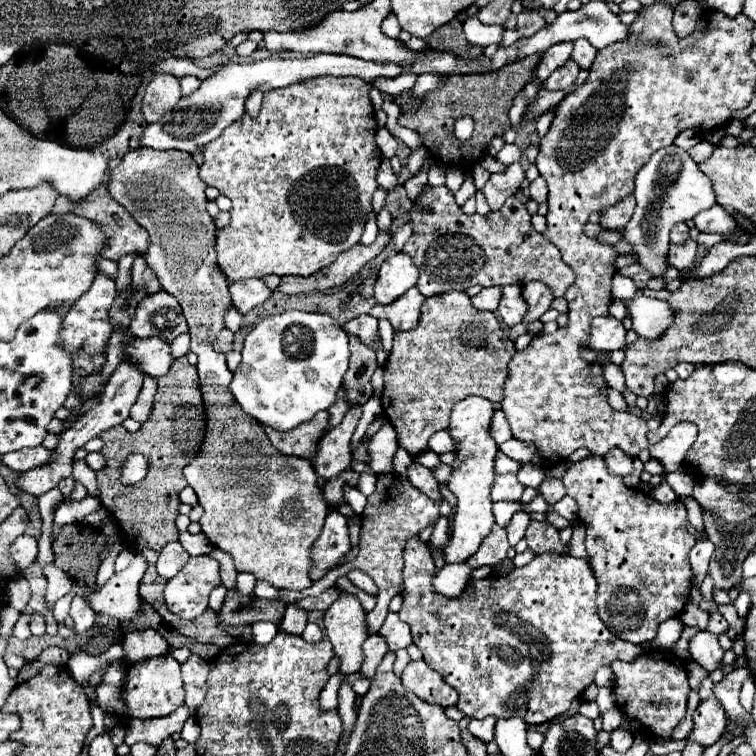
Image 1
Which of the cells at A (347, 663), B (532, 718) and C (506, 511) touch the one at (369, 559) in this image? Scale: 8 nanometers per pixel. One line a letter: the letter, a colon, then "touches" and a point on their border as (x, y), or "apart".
A: touches (365, 625)
B: touches (403, 556)
C: apart

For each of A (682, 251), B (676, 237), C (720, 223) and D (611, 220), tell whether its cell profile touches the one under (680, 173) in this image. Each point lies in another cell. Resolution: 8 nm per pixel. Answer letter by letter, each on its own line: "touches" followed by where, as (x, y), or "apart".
A: touches (666, 255)
B: touches (671, 229)
C: touches (703, 210)
D: touches (632, 212)

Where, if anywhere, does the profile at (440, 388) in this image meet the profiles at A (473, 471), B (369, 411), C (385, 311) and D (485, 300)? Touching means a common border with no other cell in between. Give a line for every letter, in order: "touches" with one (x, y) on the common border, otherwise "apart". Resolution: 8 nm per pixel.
A: touches (462, 400)
B: touches (381, 404)
C: touches (418, 320)
D: touches (480, 308)

